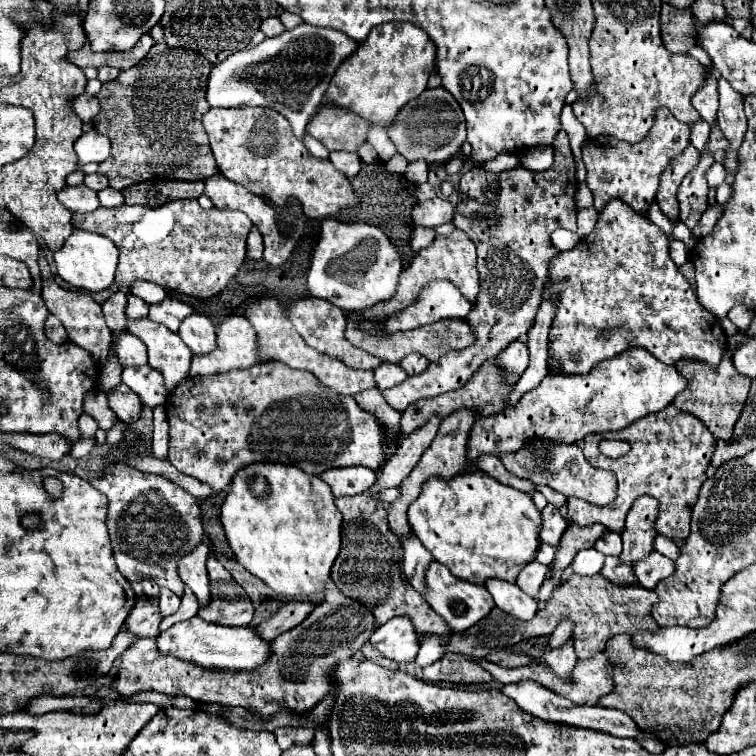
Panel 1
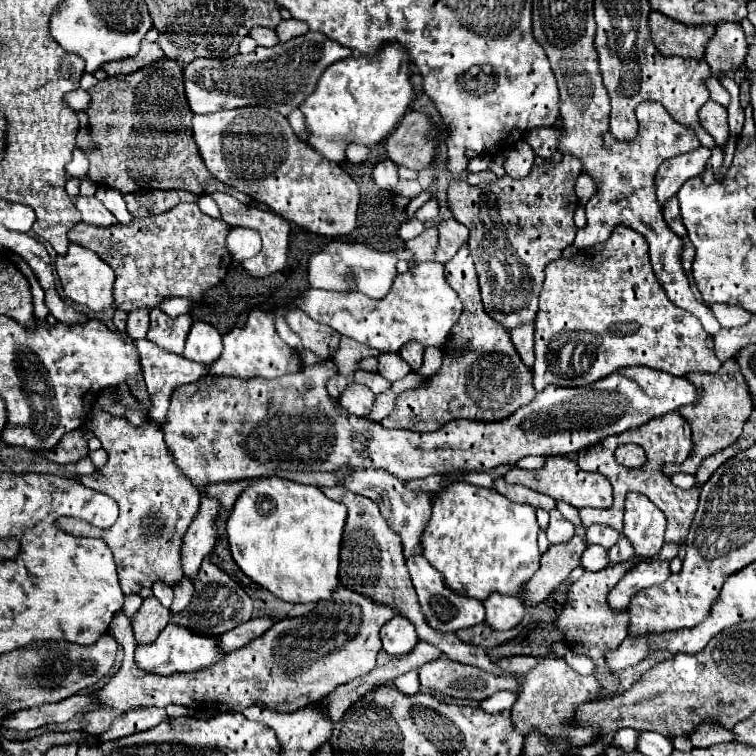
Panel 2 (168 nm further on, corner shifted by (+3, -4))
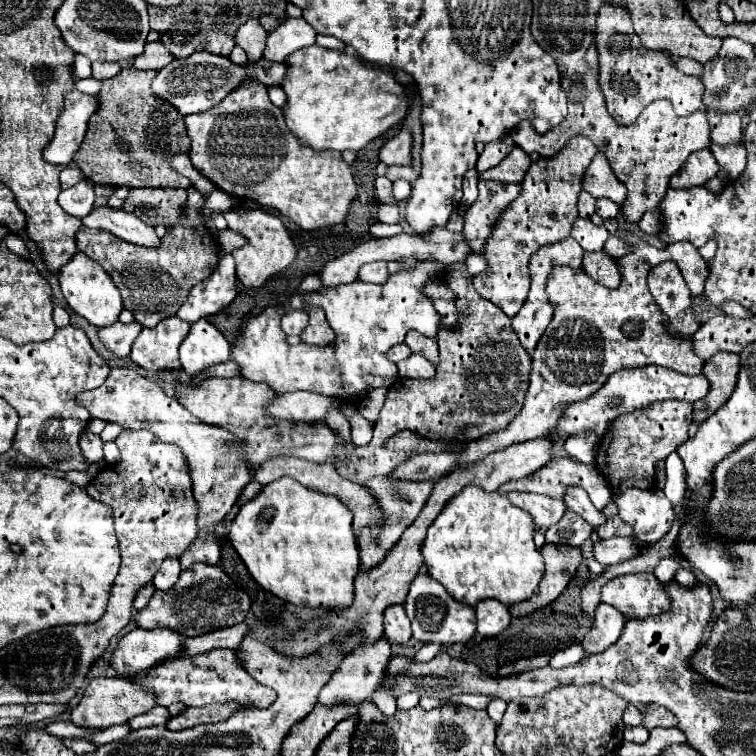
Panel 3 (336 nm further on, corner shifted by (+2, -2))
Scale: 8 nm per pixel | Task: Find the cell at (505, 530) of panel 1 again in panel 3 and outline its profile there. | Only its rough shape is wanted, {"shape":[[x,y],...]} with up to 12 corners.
{"shape":[[464,487],[428,527],[432,579],[460,603],[530,599],[532,517]]}

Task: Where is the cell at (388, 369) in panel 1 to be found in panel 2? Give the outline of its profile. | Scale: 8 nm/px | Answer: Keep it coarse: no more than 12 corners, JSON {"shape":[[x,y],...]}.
{"shape":[[399,353],[379,357],[379,373],[389,381],[403,379],[411,367]]}

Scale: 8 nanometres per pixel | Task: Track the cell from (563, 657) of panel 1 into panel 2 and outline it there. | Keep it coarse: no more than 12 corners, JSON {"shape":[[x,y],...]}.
{"shape":[[545,657],[511,707],[523,735],[535,729],[569,747],[595,743],[577,707],[611,695],[595,675]]}

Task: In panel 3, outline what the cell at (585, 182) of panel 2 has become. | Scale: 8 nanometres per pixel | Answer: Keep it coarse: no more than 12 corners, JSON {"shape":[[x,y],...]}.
{"shape":[[602,153],[586,169],[582,189],[618,205],[626,187]]}

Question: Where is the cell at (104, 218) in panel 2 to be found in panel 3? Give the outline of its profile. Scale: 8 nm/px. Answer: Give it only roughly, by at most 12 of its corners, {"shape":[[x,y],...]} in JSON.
{"shape":[[94,207],[84,219],[88,229],[156,247],[154,229],[136,215]]}

